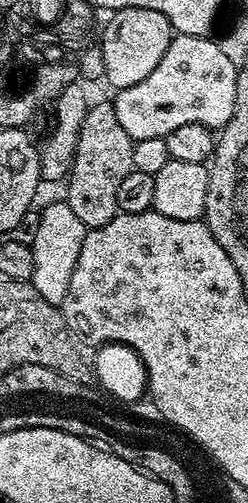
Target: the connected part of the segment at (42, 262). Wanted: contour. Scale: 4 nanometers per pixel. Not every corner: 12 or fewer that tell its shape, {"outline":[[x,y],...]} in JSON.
{"outline":[[66,200],[30,240],[35,291],[64,302],[87,231]]}

